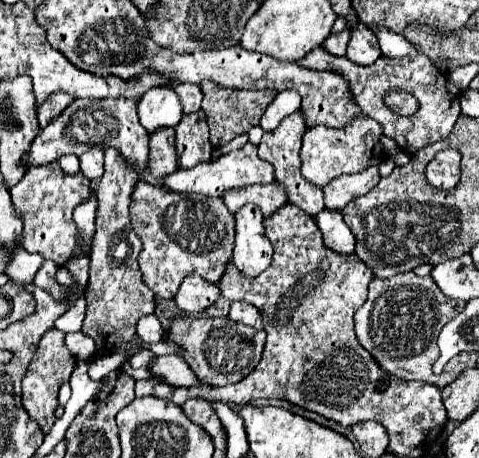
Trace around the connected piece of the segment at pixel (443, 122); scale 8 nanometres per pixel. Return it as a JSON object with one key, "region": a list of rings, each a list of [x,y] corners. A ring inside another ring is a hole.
{"region":[[[316,48],[316,52],[310,52],[298,64],[310,70],[330,70],[342,74],[350,82],[352,100],[358,104],[358,108],[368,116],[372,116],[374,120],[378,120],[384,128],[384,136],[392,138],[408,154],[414,154],[420,148],[448,136],[454,122],[460,116],[460,98],[456,94],[448,94],[446,78],[442,78],[442,74],[432,66],[430,58],[422,54],[410,54],[402,58],[380,56],[372,66],[358,66],[352,64],[346,56],[338,58],[328,54],[324,48]],[[390,88],[400,88],[414,94],[420,104],[418,112],[410,118],[402,118],[396,112],[392,112],[388,106],[384,106],[384,92]]]}

